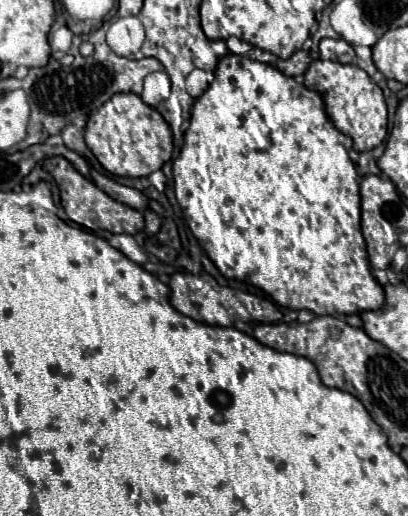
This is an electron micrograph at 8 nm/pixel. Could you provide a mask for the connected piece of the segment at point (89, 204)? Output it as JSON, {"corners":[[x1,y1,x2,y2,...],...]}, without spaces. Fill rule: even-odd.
{"corners":[[55,156,55,158,49,158,49,160,57,160,57,168,53,170,53,178,59,184,61,205,65,208,69,220,73,220,73,222,77,222,77,224,81,224,89,230,99,230,101,228,101,230,109,230,113,234,131,234,131,236,135,236,137,232,141,232,145,228,143,212,133,210,133,208,113,200,111,196,107,196,91,180,85,180,71,166,71,162,67,162,65,158]]}

